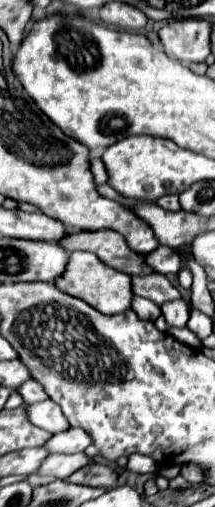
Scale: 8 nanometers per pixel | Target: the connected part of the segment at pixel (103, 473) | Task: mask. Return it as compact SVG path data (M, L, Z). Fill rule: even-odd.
M90 464L80 470L76 470L68 482L72 484L82 484L82 486L92 486L92 488L114 488L118 484L118 472L104 466L104 464Z

